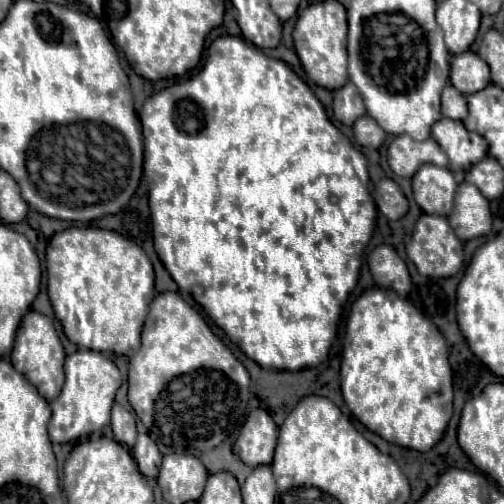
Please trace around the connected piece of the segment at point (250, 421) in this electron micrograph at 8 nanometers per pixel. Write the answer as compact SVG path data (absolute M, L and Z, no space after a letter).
M254 409L240 429L234 453L250 467L272 463L278 427L264 409Z

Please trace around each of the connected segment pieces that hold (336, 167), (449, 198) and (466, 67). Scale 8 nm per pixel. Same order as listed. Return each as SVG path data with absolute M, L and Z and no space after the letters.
M232 35L218 37L208 47L206 63L198 75L152 95L140 111L140 121L144 142L143 177L150 187L148 197L154 247L164 267L176 281L181 297L185 300L188 295L200 303L208 313L205 319L211 319L207 324L220 327L227 336L225 338L260 367L276 371L300 371L306 367L318 367L328 357L342 305L347 301L350 291L356 287L362 255L372 237L372 229L375 228L378 211L369 189L366 157L330 123L322 103L284 61L266 57L258 47L250 45L242 37Z
M422 165L412 177L416 203L424 213L434 213L440 217L446 217L452 211L456 187L458 183L454 173L438 165Z
M464 51L450 61L450 81L462 95L472 95L490 83L490 69L474 51Z

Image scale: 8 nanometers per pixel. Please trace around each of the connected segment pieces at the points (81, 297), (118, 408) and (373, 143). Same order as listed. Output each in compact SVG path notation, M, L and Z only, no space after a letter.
M70 227L56 233L46 247L48 297L54 315L60 319L66 337L78 345L100 353L130 355L140 345L140 331L154 297L154 269L144 249L116 231L100 227Z
M114 403L112 407L112 431L118 443L124 443L128 447L136 441L136 419L130 411L126 411L122 405Z
M362 115L354 123L354 139L362 147L374 147L374 149L378 149L384 143L386 133L380 129L380 125L372 117Z

